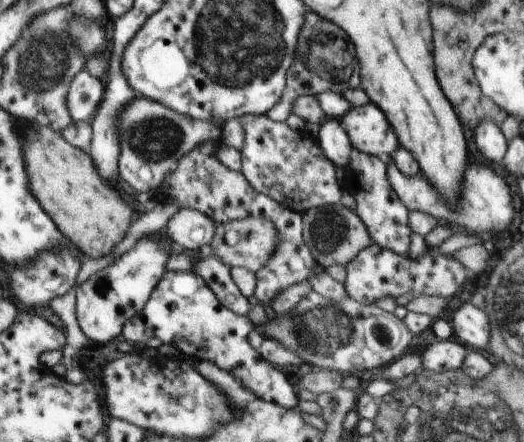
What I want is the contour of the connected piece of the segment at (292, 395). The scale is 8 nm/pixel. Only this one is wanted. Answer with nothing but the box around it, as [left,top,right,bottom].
[121,270,299,409]

